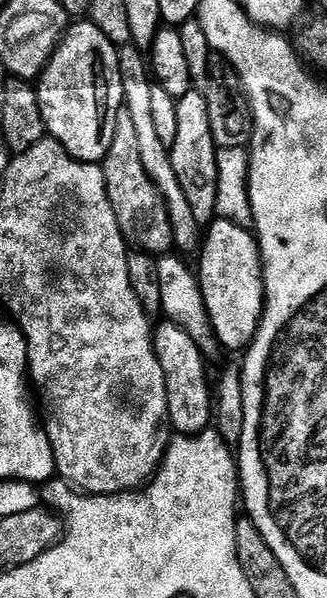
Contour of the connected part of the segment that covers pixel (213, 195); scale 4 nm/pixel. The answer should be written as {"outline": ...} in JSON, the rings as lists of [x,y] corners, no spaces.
{"outline":[[[193,88],[186,96],[176,99],[177,134],[170,141],[170,153],[174,172],[178,175],[178,184],[182,184],[182,192],[186,192],[186,200],[190,200],[190,208],[197,222],[208,224],[217,217],[215,201],[218,198],[218,164],[216,163],[217,144],[210,132],[207,97],[203,98]]]}

